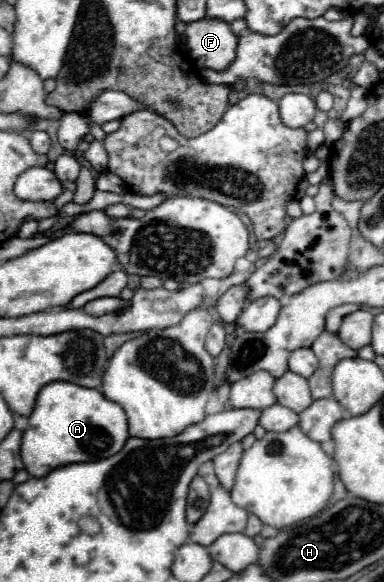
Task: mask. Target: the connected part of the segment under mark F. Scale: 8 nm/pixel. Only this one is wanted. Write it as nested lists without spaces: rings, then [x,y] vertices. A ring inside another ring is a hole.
[[[202,18],[186,26],[190,58],[198,68],[210,68],[222,72],[236,56],[238,36],[230,30],[230,24],[220,18]]]

